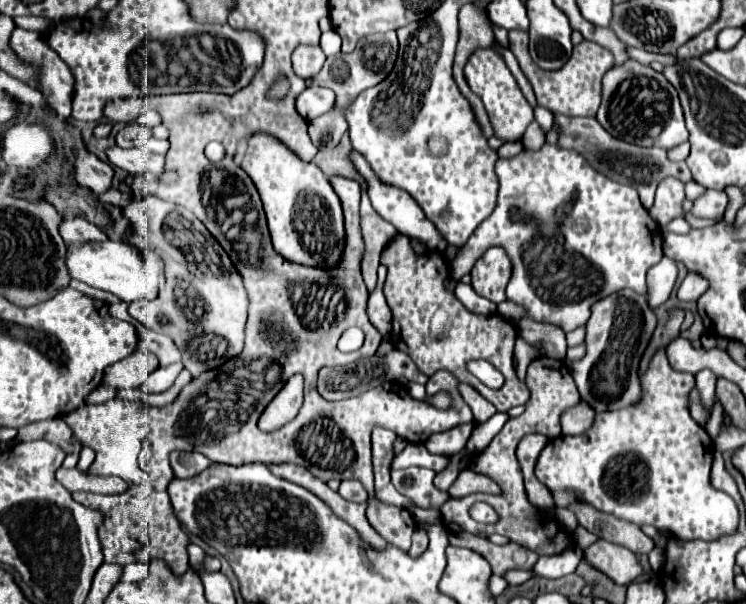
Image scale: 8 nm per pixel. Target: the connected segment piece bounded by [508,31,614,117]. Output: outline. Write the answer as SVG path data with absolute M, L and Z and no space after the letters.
M510 31L508 43L510 43L510 51L516 55L516 59L520 63L520 69L532 83L536 101L540 107L546 107L554 113L562 113L562 115L570 115L570 117L596 117L596 111L601 104L603 75L614 65L612 53L608 49L604 49L592 41L582 41L580 45L574 47L572 57L566 61L566 65L562 69L544 71L544 69L538 69L538 65L534 65L534 61L528 55L526 31Z

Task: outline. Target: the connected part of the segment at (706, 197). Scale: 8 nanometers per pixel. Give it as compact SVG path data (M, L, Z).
M706 191L698 199L694 199L694 207L690 213L694 217L704 217L704 219L714 219L722 217L728 205L728 197L724 191Z

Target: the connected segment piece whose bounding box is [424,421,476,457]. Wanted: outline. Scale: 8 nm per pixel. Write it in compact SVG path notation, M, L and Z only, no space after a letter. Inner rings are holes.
M474 421L470 423L462 423L462 425L456 425L444 433L438 433L438 435L432 435L424 445L430 453L436 453L436 455L454 455L458 451L462 451L472 435L472 429L476 427Z

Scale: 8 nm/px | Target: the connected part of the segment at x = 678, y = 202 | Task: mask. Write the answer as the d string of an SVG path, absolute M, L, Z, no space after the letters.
M666 177L656 191L656 201L650 209L650 215L658 225L668 225L672 219L682 215L682 201L684 201L684 183L676 181L674 177Z

